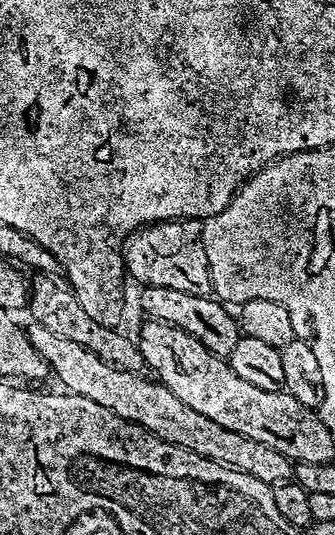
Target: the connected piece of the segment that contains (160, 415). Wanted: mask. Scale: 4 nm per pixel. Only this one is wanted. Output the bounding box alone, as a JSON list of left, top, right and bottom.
[28,322,292,485]

